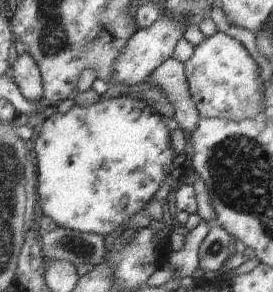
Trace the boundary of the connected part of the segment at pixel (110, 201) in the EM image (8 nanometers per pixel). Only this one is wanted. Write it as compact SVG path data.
M117 96L86 108L75 105L65 114L58 112L44 117L41 134L32 148L43 214L58 227L105 237L125 224L133 214L144 211L145 204L173 170L174 150L167 121L137 96Z

